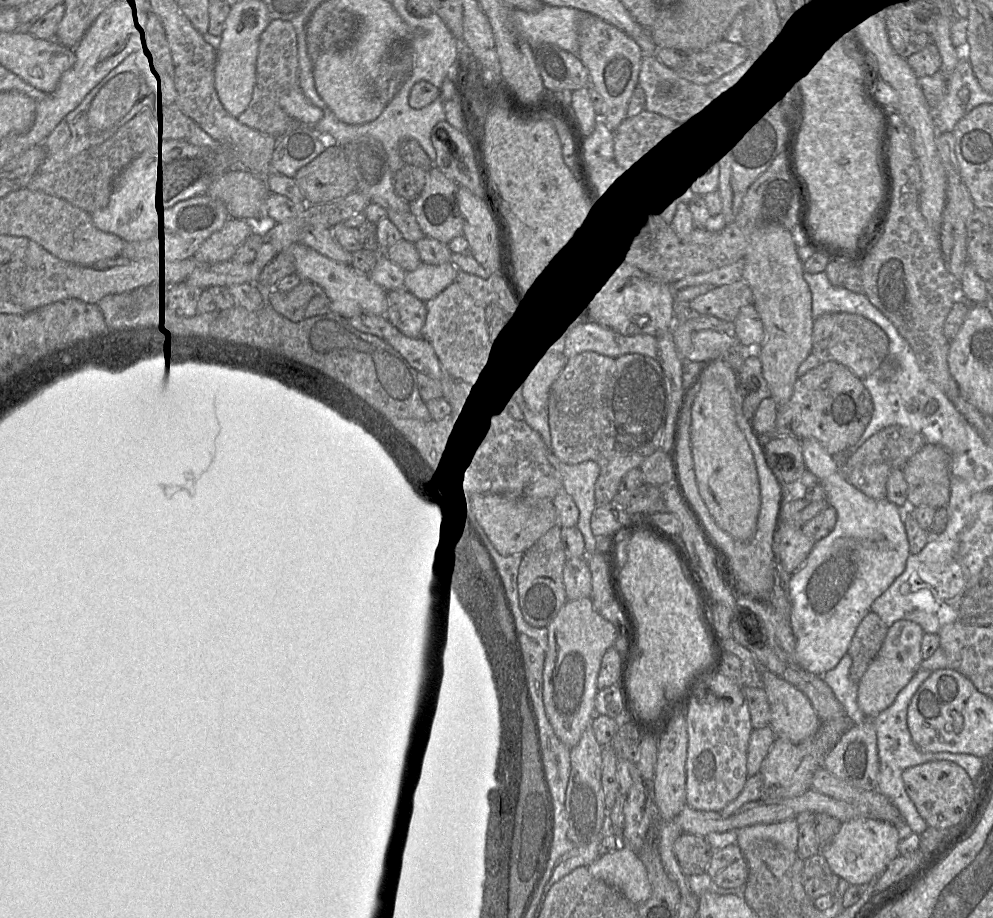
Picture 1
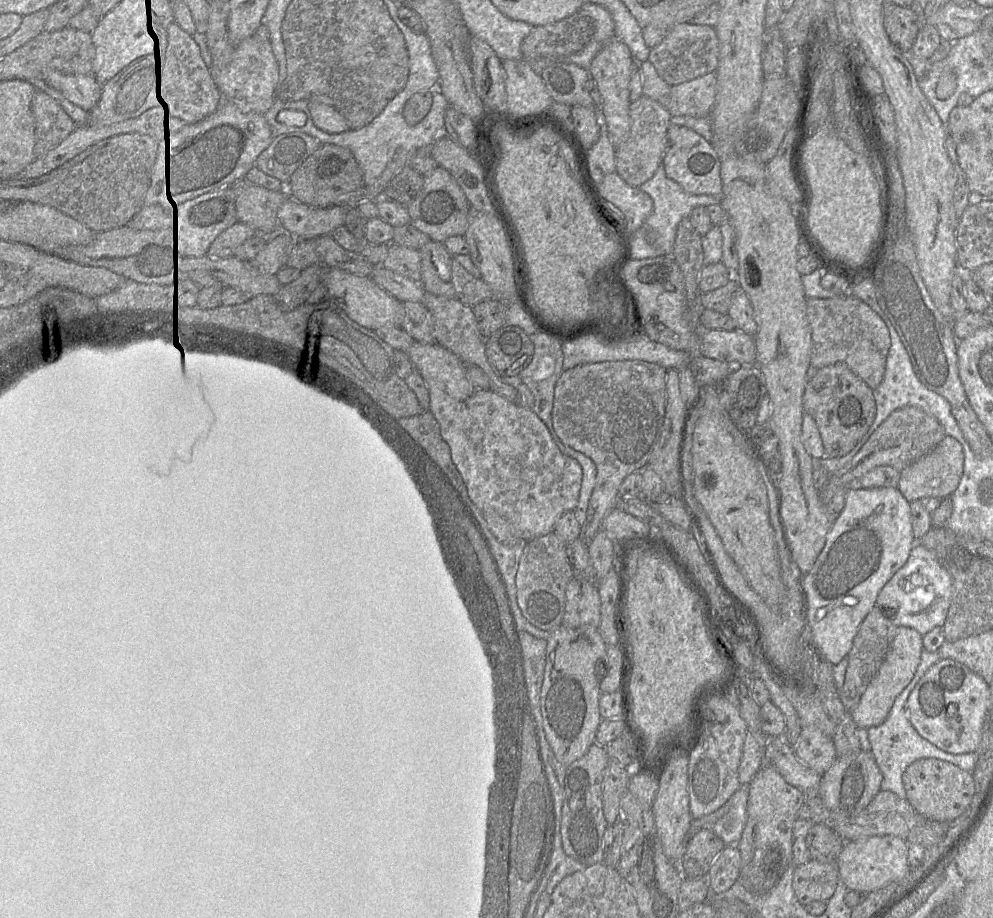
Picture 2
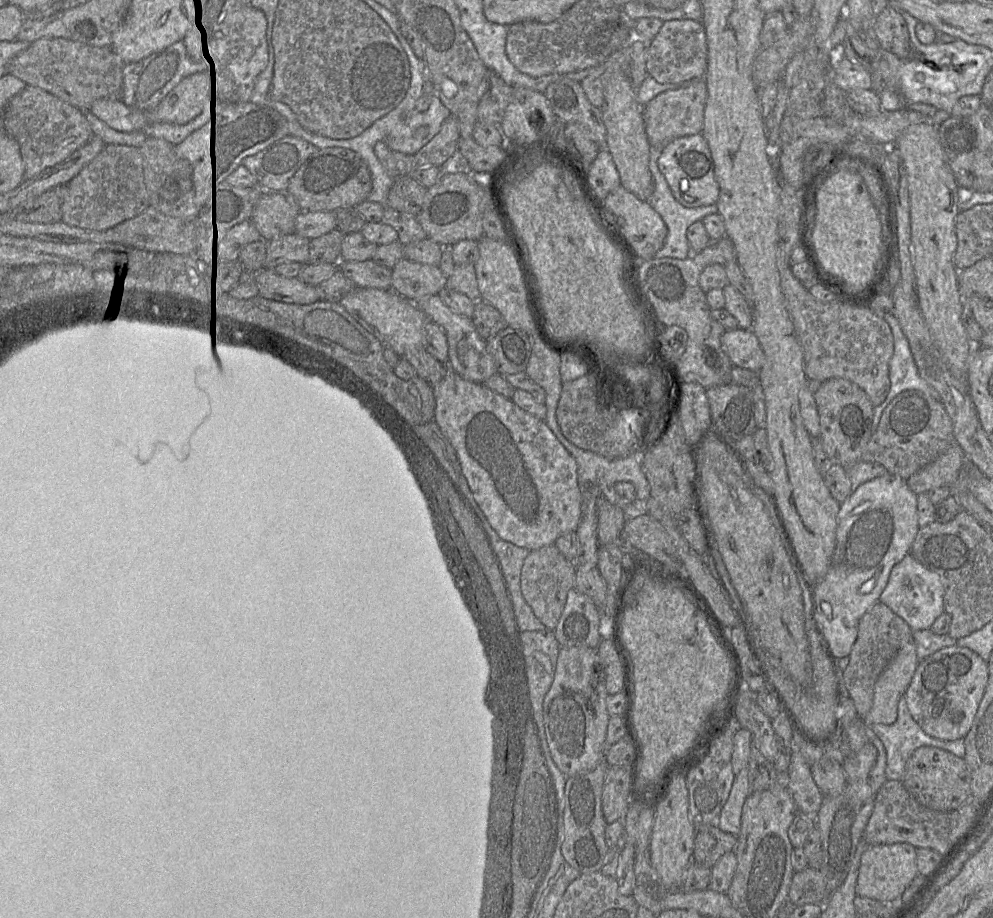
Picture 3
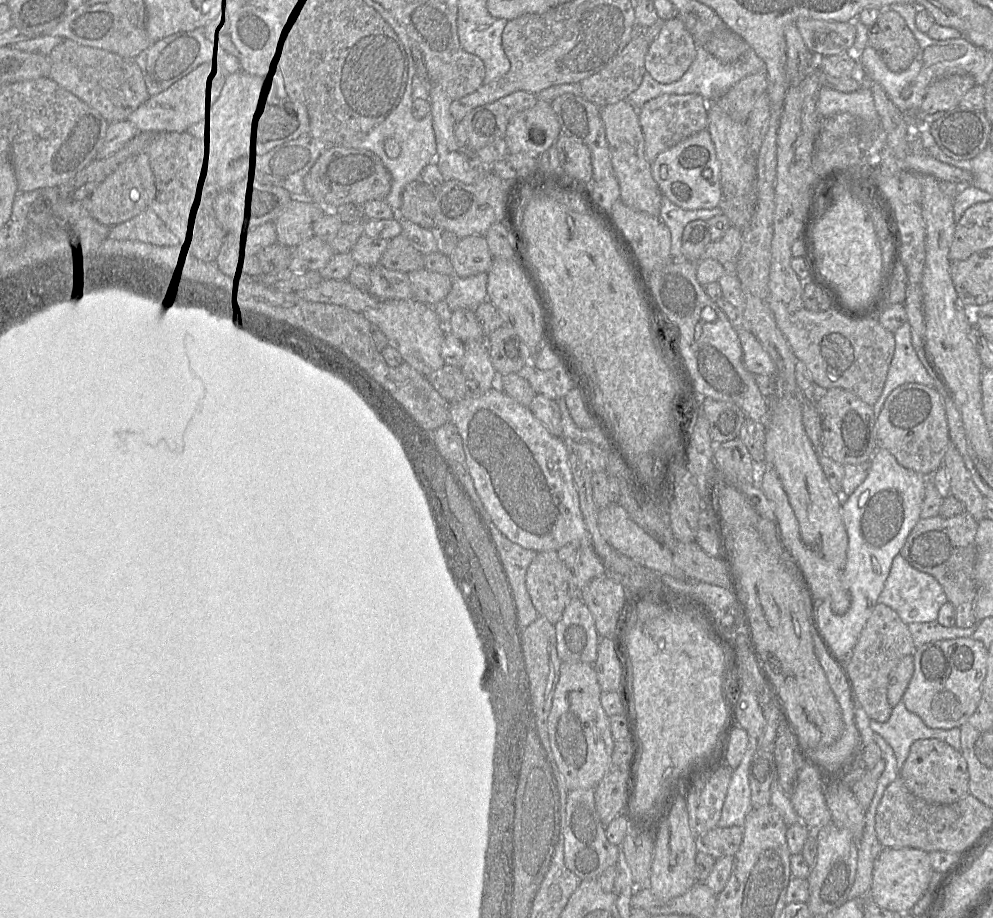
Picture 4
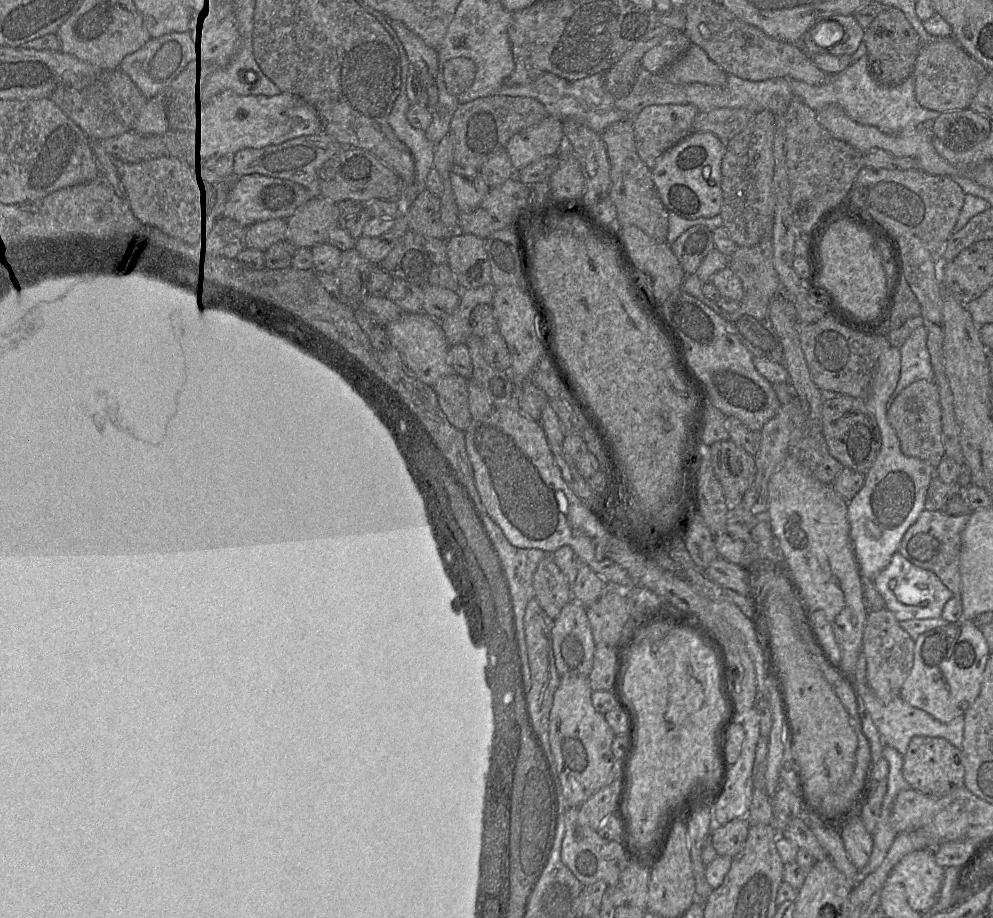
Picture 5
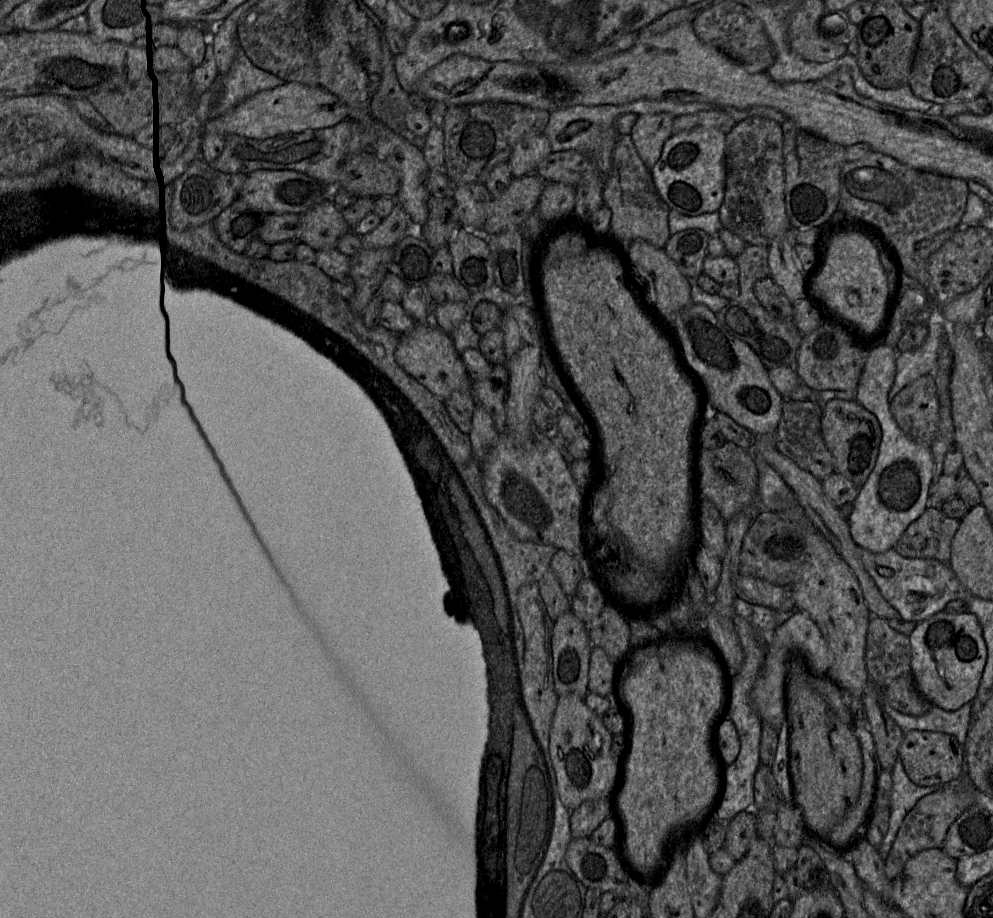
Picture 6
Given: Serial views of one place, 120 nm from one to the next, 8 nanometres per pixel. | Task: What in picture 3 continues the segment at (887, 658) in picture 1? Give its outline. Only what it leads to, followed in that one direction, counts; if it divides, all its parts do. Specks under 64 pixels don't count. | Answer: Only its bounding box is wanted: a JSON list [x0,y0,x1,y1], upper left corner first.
[864,640,918,725]

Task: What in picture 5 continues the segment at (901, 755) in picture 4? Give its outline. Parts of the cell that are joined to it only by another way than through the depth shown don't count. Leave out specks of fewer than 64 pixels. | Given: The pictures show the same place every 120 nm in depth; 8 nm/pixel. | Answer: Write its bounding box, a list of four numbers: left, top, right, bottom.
[854,652,965,756]

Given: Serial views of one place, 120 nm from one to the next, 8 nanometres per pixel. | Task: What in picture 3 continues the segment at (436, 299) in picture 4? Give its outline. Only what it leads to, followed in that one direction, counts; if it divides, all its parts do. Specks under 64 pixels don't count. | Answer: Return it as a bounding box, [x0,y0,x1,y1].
[392,257,447,300]

